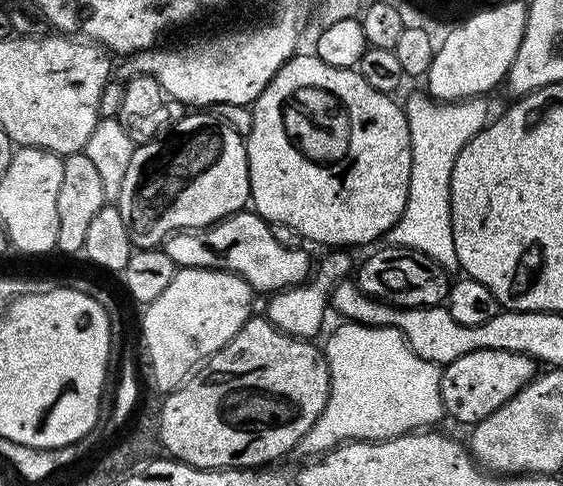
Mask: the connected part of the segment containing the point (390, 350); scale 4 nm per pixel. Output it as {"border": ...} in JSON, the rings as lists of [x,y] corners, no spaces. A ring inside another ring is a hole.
{"border":[[[338,323],[324,344],[330,363],[330,394],[326,410],[300,439],[297,456],[314,459],[348,441],[387,441],[405,433],[434,427],[444,417],[440,383],[442,369],[420,359],[398,329],[384,325]]]}

